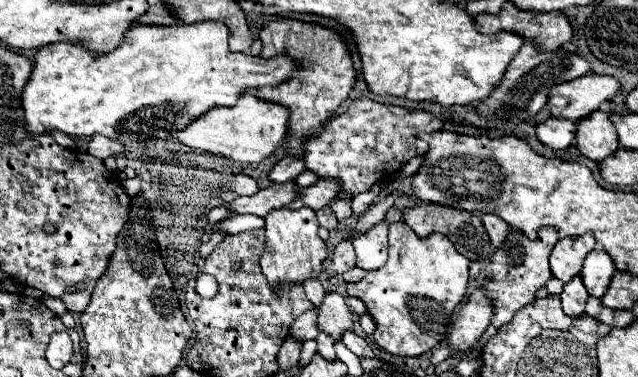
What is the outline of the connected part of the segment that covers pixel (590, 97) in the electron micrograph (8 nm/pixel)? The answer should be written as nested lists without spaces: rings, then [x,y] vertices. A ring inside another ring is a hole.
[[[590,73],[586,77],[578,77],[554,87],[550,91],[548,105],[538,111],[538,115],[534,115],[534,121],[538,123],[550,117],[578,121],[608,103],[614,95],[620,93],[620,89],[622,83],[610,75]]]

